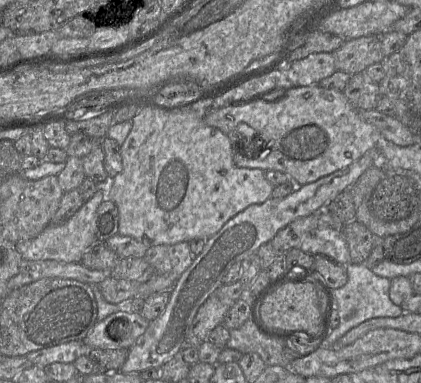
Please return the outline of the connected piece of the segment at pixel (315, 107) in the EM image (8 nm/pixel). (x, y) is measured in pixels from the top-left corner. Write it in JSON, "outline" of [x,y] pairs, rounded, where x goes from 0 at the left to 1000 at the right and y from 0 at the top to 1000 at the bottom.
{"outline":[[[758,219],[648,235],[620,256],[499,282],[485,316],[492,326],[527,339],[546,360],[553,418],[565,436],[665,446],[682,454],[703,483],[741,478],[829,433],[910,368],[903,342],[853,303],[850,285],[815,238],[770,230]]]}

